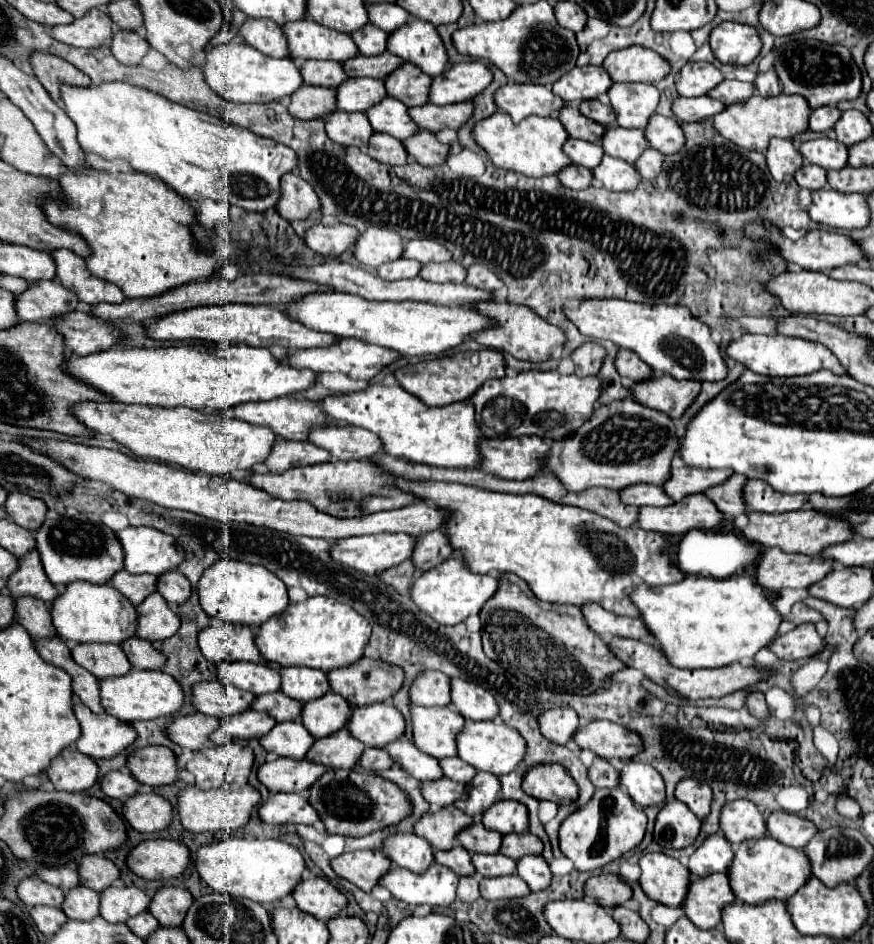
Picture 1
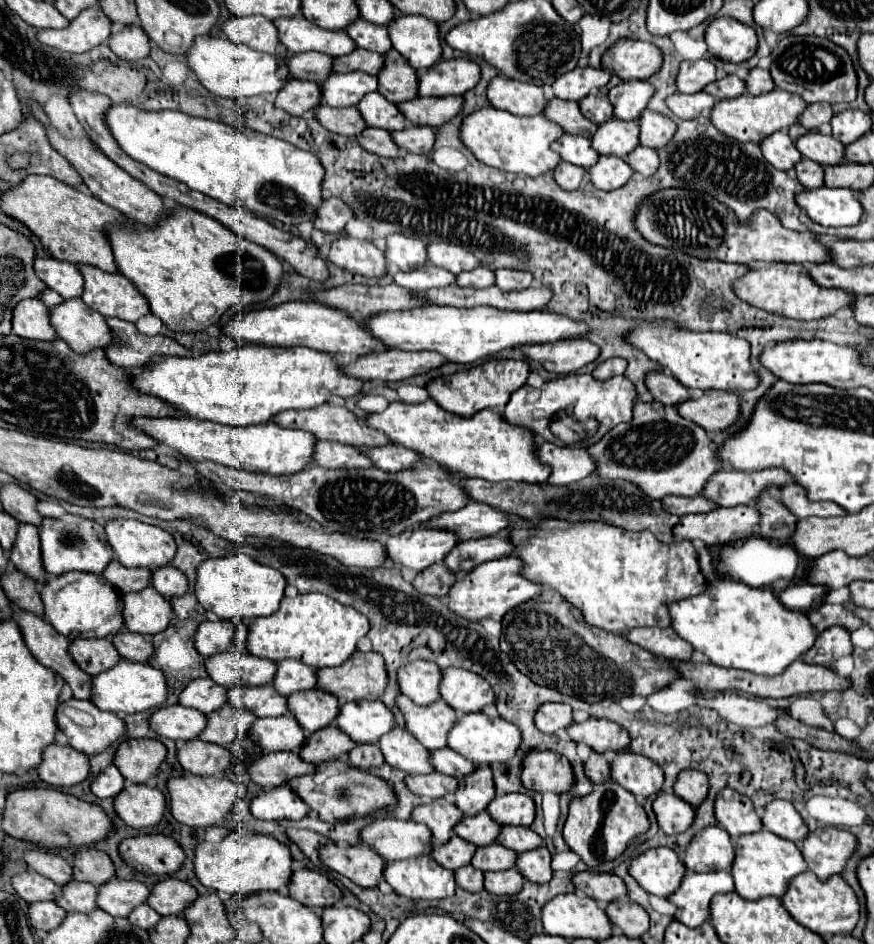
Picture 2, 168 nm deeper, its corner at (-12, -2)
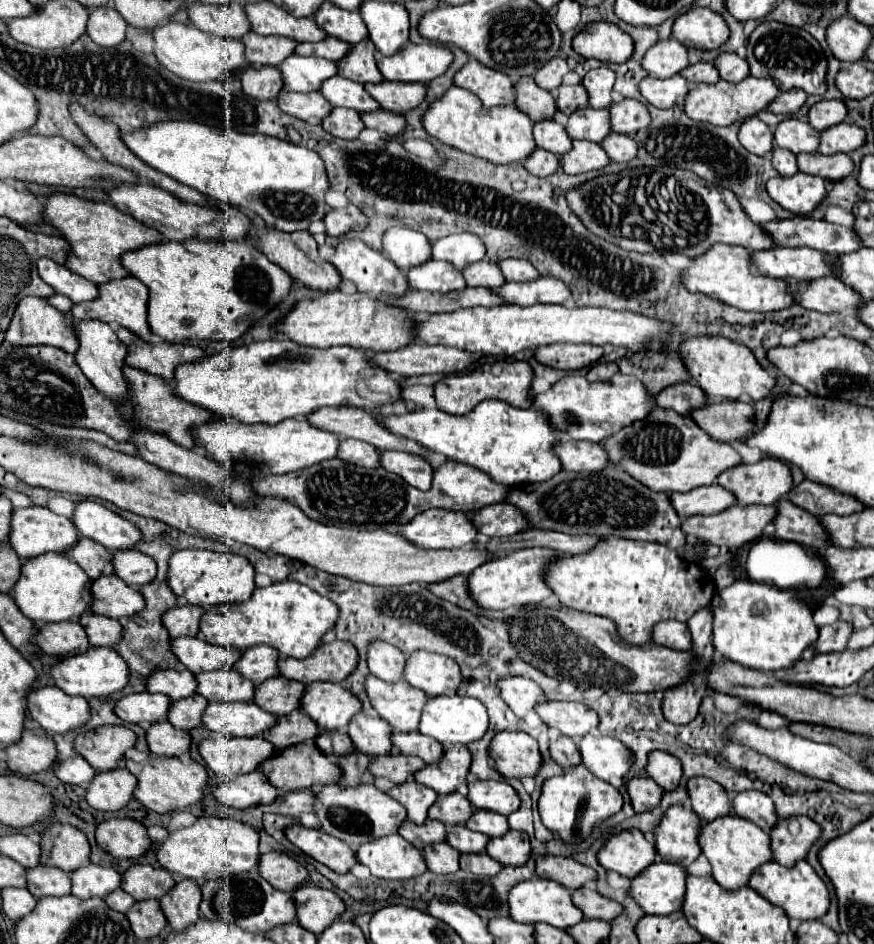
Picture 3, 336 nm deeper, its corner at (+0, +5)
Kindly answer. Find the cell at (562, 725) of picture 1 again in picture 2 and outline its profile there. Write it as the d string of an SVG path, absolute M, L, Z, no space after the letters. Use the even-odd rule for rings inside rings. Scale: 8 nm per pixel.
M545 703L535 713L535 725L549 735L553 735L559 729L565 729L571 723L573 723L571 707L563 703Z

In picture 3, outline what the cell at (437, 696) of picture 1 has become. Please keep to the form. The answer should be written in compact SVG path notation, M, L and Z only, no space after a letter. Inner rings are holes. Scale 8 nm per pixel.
M377 640L369 646L367 662L369 662L369 670L373 676L395 684L395 682L403 680L407 654L403 654L399 648L391 646L391 644Z

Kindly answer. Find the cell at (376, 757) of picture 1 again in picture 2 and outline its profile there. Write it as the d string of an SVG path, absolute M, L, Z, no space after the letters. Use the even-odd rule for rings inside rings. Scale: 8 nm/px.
M369 743L369 745L355 745L351 751L349 751L349 763L357 769L363 769L363 771L369 771L373 767L379 767L383 765L383 755L379 751L379 745L377 743Z

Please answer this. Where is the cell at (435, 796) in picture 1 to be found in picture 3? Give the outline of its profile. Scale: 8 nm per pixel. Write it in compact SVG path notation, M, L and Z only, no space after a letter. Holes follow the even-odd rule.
M391 754L389 758L373 758L369 770L375 776L375 786L387 792L394 786L407 782L417 770L425 766L427 764L421 758Z

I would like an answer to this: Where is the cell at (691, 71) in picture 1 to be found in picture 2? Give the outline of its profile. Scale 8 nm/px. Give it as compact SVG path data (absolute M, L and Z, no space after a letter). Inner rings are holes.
M697 59L679 63L679 73L675 77L675 83L681 93L697 93L703 91L703 87L713 83L715 79L717 79L715 65L707 59Z

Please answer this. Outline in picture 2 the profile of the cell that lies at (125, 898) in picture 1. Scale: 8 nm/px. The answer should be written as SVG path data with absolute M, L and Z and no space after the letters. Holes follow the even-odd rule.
M111 879L97 889L97 907L113 917L127 917L137 905L145 903L149 889L139 881Z

